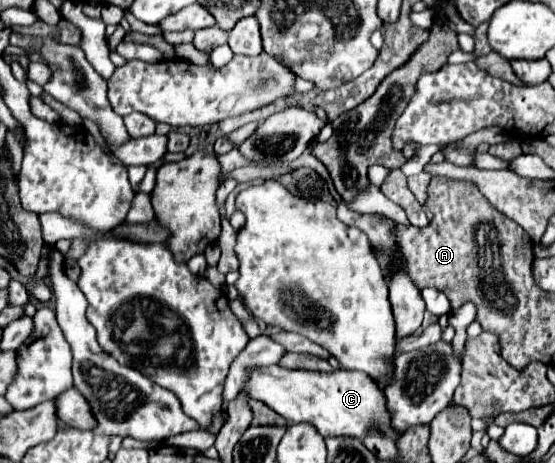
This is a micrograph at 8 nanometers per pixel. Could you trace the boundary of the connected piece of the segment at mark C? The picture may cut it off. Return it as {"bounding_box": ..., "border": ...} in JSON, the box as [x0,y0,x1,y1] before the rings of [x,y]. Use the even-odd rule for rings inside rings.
{"bounding_box":[244,366,402,442],"border":[[[268,366],[254,370],[248,384],[244,386],[252,398],[262,400],[274,412],[284,416],[288,424],[310,422],[318,428],[324,438],[358,438],[362,440],[370,430],[380,432],[394,442],[402,436],[392,426],[392,416],[386,408],[386,396],[380,384],[356,370],[334,370],[334,372],[312,372],[312,370],[286,370],[280,366]]]}

